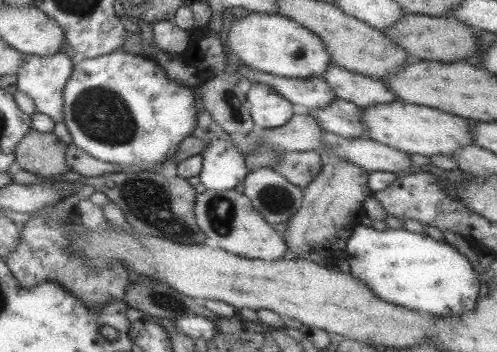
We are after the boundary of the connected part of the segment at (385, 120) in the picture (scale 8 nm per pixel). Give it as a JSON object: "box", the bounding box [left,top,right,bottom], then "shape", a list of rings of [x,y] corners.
{"box":[361,99,473,157],"shape":[[[399,99],[389,103],[365,106],[361,122],[367,131],[367,138],[411,154],[429,157],[437,154],[451,156],[459,148],[473,144],[471,125],[467,118],[434,107],[405,103]]]}

